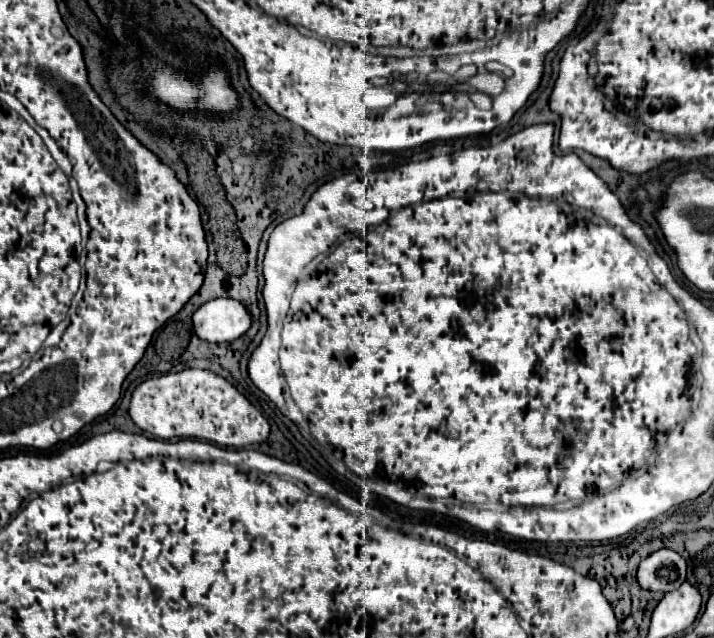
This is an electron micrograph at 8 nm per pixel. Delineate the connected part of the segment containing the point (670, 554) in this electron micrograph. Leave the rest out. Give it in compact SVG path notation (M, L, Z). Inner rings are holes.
M661 548L639 564L637 580L645 590L671 592L685 582L685 568L683 556L671 548Z

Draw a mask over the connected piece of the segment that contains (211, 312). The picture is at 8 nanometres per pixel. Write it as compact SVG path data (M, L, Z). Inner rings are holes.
M213 298L193 314L193 330L207 342L233 342L251 328L251 312L241 300Z

